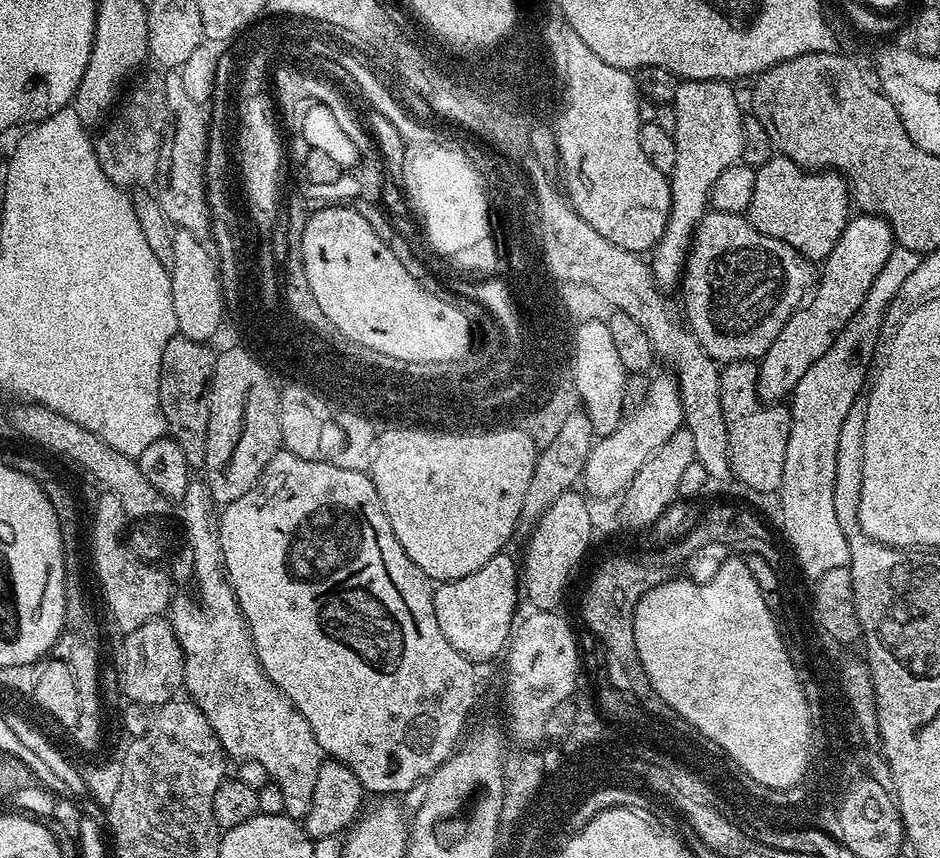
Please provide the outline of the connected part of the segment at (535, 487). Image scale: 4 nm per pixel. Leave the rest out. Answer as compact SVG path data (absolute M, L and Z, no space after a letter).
M587 413L571 416L564 425L563 432L556 437L556 443L539 449L534 466L534 474L530 478L530 490L526 490L526 498L522 501L522 514L516 523L516 531L520 534L531 533L540 516L564 492L573 491L572 483L579 481L588 461L588 455L594 443L592 423Z

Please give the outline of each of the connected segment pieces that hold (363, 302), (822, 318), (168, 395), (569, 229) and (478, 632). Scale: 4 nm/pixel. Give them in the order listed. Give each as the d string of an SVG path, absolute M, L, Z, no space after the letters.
M327 206L311 213L302 235L302 262L310 290L318 300L318 306L334 323L338 330L362 346L370 350L380 348L392 356L409 356L415 362L443 362L451 360L451 356L462 358L473 351L473 325L462 310L450 304L441 303L431 288L425 288L423 283L370 230L370 222L358 214L355 207L334 208Z
M856 214L849 219L846 230L842 230L842 238L838 238L838 246L834 246L834 250L830 250L830 254L822 261L814 291L809 295L806 303L796 309L796 313L786 322L786 326L778 330L778 338L774 338L770 350L766 350L766 354L758 361L760 369L755 369L754 372L756 389L765 404L787 401L793 395L791 392L801 387L802 374L806 374L806 370L810 370L810 366L814 366L814 362L818 362L818 358L822 358L822 354L826 354L826 350L834 346L834 338L844 329L846 322L854 318L858 306L862 306L867 292L870 291L870 285L873 284L874 278L878 278L878 273L882 271L886 258L890 258L893 247L892 231L882 217Z
M175 335L166 342L166 350L162 350L162 366L160 367L160 381L158 382L158 402L162 406L164 421L168 427L167 435L178 442L182 449L189 469L203 469L206 462L206 438L210 426L210 406L208 405L208 388L212 384L216 353L202 340L191 340L182 335Z
M521 162L521 165L523 172L528 172L532 178L534 196L538 202L538 228L546 252L543 267L552 268L552 274L560 278L586 280L594 284L607 297L613 309L629 314L643 326L657 357L662 360L666 358L674 368L684 425L694 436L697 463L706 470L709 481L731 481L732 463L728 461L730 434L722 414L722 372L719 365L709 358L691 329L681 320L679 311L675 311L666 300L663 289L653 277L651 265L637 253L615 246L609 239L602 237L572 208L559 178L559 166L528 166L528 162Z
M502 551L490 558L482 570L474 570L466 578L443 581L432 593L434 614L442 634L446 634L446 642L467 660L481 662L499 657L514 631L516 599L521 599L522 592L518 587L517 561L515 564L508 555Z

